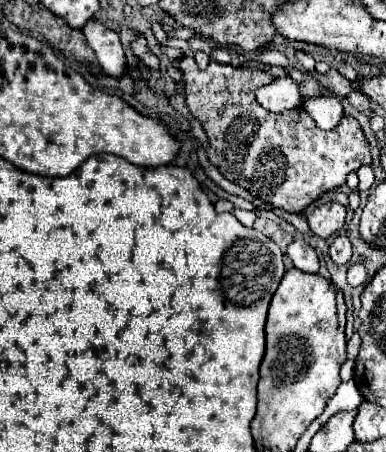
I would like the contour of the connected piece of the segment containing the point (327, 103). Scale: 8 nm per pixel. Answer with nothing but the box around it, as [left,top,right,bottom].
[304,95,344,131]

